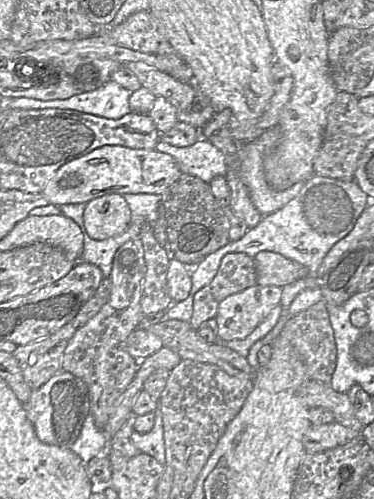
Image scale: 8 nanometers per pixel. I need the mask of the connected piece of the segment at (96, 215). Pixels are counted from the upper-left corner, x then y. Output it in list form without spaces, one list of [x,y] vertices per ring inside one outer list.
[[[109,194],[86,204],[83,214],[87,234],[98,240],[122,235],[131,221],[130,208],[122,195]]]

